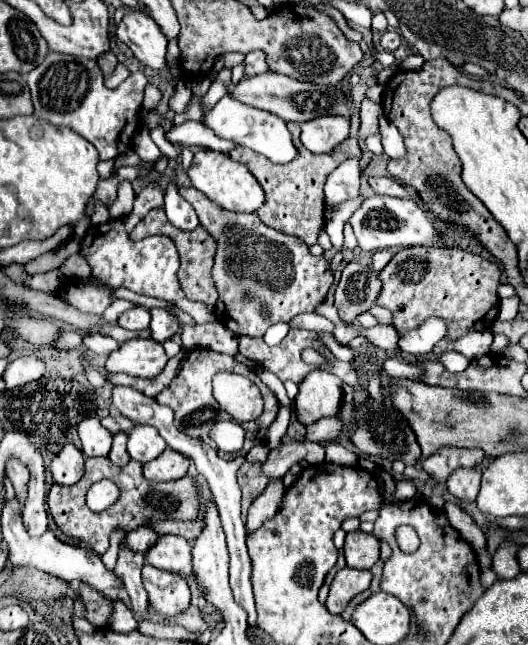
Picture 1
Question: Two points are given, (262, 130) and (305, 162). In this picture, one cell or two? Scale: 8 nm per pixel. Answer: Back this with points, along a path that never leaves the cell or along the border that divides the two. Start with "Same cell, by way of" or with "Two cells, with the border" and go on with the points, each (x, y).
Two cells, with the border (237, 146), (247, 147), (260, 155), (264, 155), (272, 163), (286, 164), (295, 161), (298, 156), (298, 150), (294, 141)

